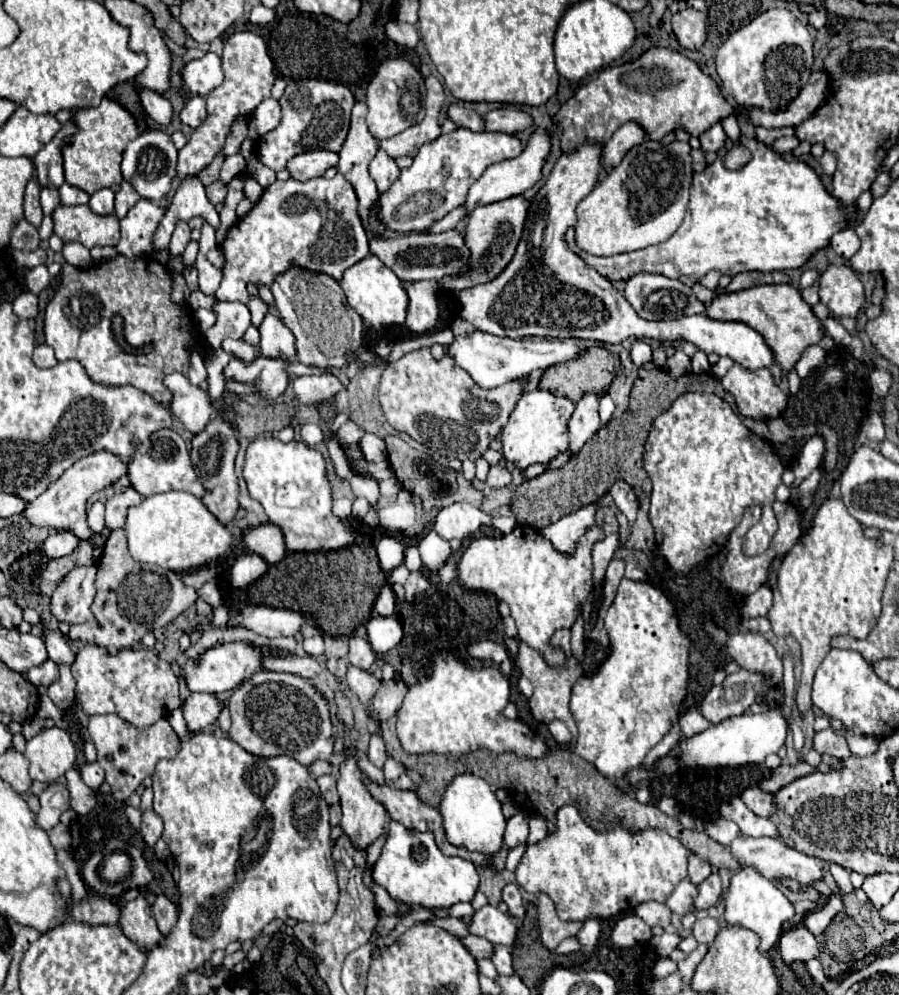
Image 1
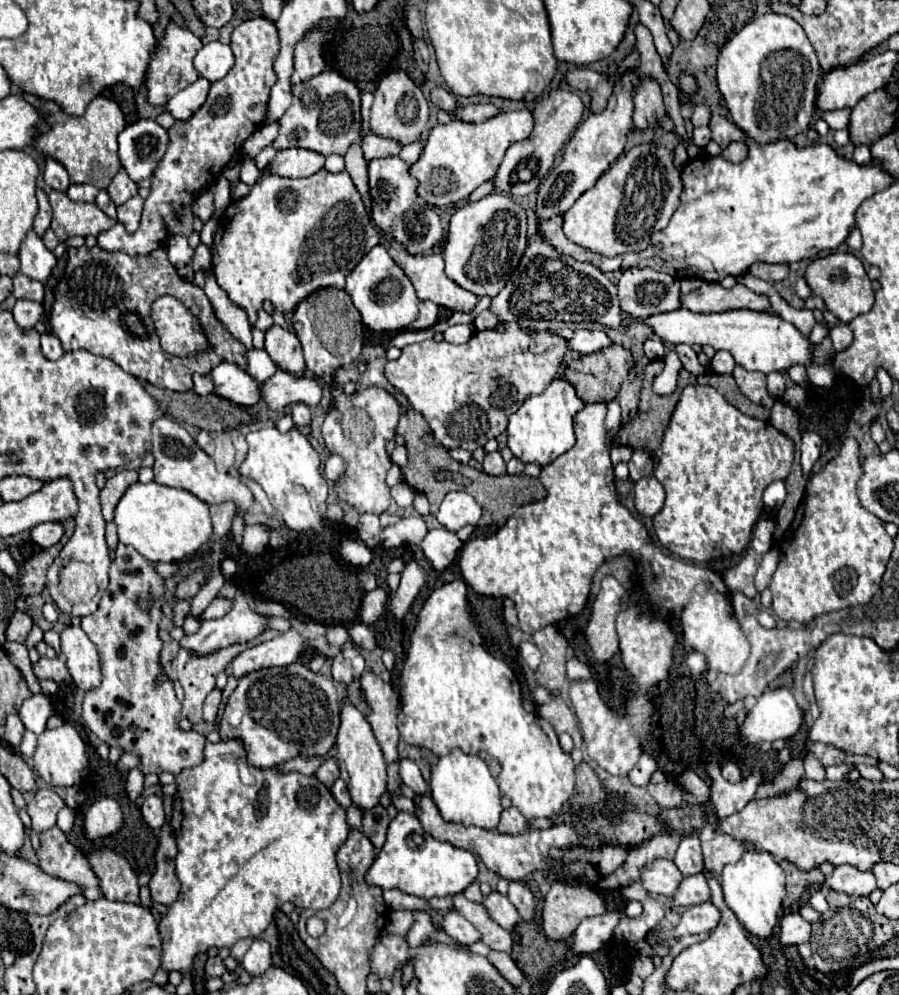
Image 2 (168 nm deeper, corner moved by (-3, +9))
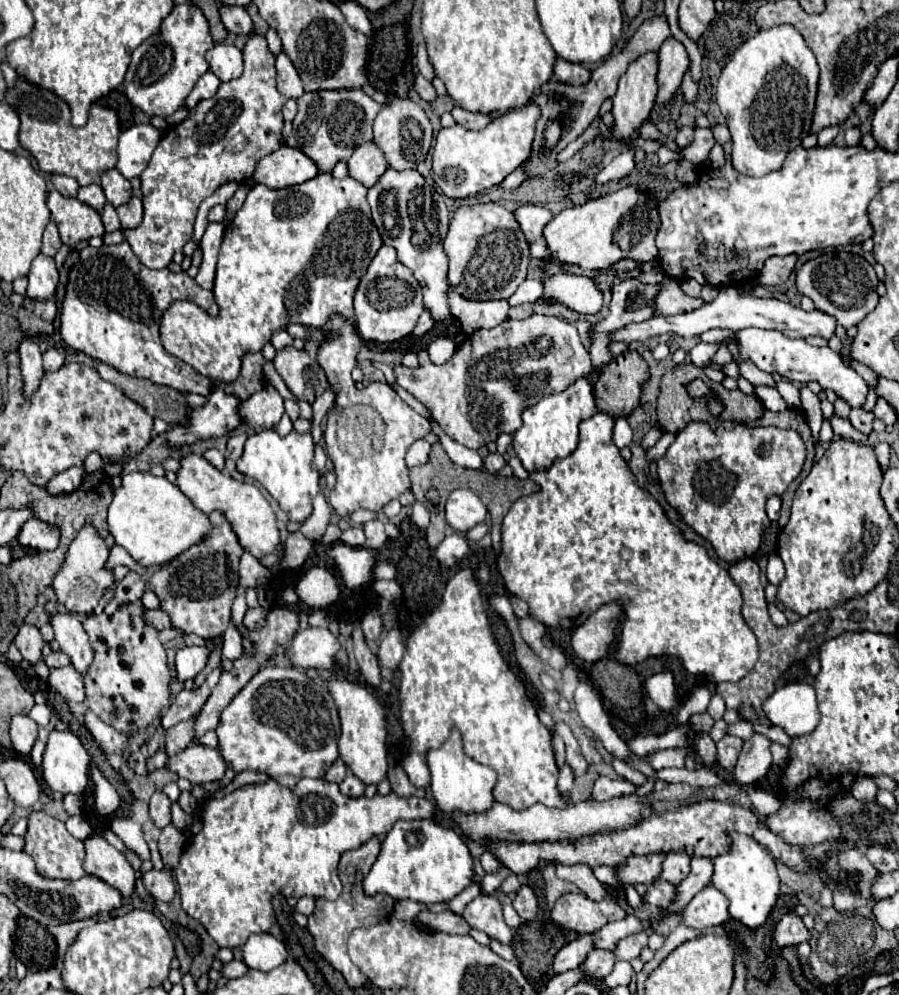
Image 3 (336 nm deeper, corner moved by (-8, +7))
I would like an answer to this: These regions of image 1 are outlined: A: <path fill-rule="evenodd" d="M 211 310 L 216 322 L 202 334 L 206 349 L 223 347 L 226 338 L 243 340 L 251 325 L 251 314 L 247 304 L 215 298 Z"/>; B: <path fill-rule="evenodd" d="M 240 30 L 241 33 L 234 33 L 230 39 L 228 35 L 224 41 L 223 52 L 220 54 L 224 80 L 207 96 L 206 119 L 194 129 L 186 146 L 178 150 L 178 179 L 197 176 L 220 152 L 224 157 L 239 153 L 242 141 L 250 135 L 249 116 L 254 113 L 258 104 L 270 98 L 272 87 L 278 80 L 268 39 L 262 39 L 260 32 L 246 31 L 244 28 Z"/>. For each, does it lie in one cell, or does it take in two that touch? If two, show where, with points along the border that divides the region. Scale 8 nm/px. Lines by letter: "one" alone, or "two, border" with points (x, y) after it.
A: one
B: two, border (248, 118), (241, 115), (230, 126), (221, 151)

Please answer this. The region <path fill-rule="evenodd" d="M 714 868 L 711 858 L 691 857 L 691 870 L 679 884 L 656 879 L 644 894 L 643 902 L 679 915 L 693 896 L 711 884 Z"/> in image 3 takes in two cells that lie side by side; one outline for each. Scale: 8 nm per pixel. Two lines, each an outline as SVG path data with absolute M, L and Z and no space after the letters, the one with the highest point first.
M691 857L691 870L688 876L676 885L674 900L670 901L670 905L664 909L665 912L679 915L696 893L711 884L713 871L711 858Z
M656 879L646 890L643 902L648 902L648 904L664 910L667 908L667 905L670 905L670 901L674 900L675 889L675 884L667 883L662 879Z

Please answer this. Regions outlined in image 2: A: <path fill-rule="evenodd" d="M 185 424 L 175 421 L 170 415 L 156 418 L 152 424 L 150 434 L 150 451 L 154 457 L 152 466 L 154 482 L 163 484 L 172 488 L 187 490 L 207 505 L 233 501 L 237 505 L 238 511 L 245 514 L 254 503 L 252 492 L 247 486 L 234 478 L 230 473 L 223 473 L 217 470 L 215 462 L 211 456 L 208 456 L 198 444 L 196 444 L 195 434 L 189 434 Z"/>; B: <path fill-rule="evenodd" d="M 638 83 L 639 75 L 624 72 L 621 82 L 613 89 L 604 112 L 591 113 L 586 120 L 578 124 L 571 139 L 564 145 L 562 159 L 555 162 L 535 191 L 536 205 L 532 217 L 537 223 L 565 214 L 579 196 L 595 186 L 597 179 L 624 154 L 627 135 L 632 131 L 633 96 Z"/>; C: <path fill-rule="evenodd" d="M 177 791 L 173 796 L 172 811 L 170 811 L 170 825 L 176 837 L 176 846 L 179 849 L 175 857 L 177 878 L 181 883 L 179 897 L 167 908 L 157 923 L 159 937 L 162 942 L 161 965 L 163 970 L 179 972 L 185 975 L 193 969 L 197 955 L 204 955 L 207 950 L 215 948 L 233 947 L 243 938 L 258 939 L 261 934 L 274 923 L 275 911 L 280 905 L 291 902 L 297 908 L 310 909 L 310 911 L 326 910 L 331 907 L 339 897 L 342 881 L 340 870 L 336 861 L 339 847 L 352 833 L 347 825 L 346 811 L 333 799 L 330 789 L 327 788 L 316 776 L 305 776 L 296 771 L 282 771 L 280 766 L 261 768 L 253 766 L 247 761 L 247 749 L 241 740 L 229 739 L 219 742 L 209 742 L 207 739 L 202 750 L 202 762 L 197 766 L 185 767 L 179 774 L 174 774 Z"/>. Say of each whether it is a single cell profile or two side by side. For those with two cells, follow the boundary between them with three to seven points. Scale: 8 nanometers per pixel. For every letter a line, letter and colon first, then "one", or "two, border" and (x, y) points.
A: one
B: one
C: one

